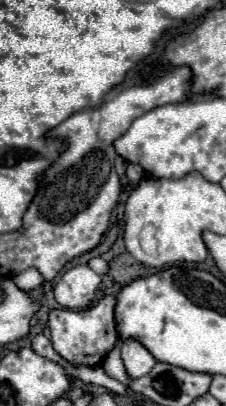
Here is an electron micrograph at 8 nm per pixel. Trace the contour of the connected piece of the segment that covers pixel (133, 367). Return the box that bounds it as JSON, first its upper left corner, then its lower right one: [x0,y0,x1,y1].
[122,340,156,380]

